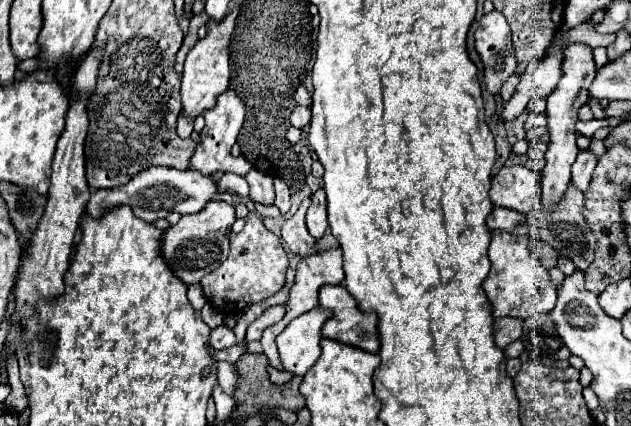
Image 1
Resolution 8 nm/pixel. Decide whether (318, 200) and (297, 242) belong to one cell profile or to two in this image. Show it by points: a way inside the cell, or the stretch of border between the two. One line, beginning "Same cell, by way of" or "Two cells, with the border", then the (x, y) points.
Two cells, with the border (309, 198), (311, 200), (311, 206), (308, 208), (306, 214), (306, 226), (308, 227), (310, 234), (317, 239)

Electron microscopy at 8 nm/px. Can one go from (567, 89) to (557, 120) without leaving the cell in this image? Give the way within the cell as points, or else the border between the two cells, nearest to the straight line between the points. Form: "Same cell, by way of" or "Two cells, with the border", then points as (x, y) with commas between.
Same cell, by way of (562, 105)

